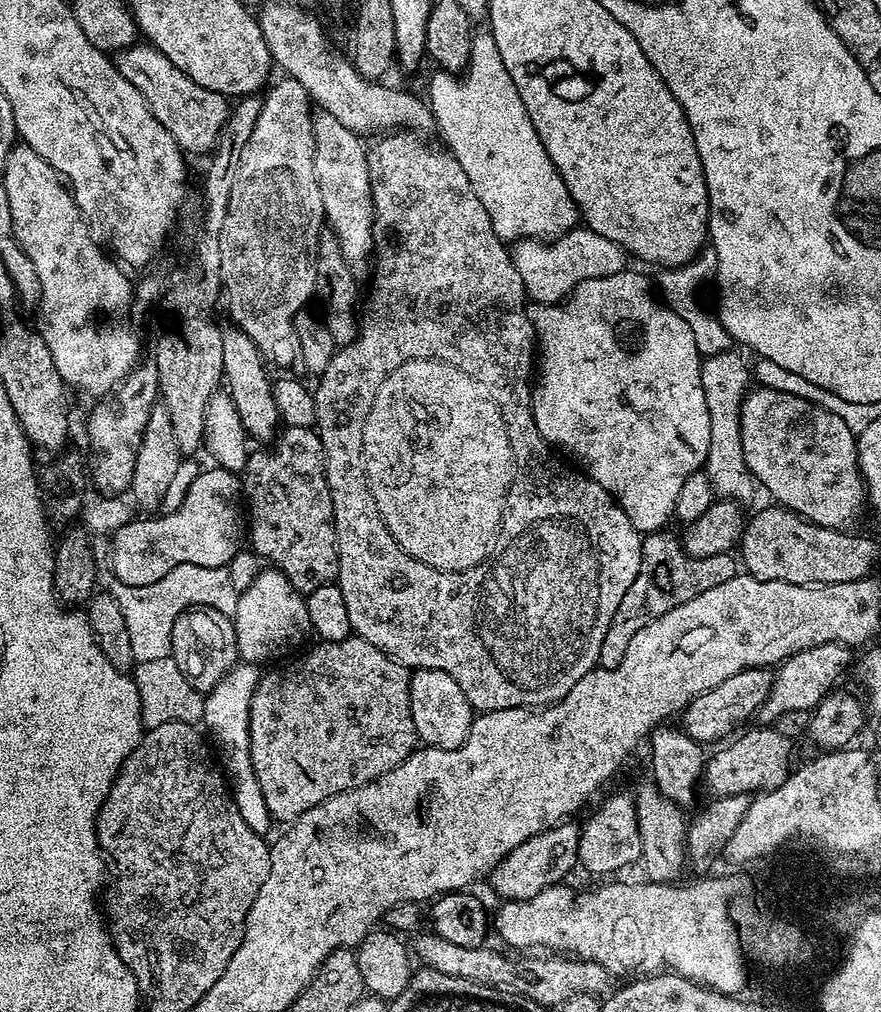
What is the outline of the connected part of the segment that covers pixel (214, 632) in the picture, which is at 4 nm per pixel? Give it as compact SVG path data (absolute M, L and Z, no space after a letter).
M190 608L182 613L172 627L172 655L171 658L178 664L190 686L197 689L201 694L206 694L224 677L230 669L238 663L236 651L236 631L232 625L233 617L222 614L213 608Z

